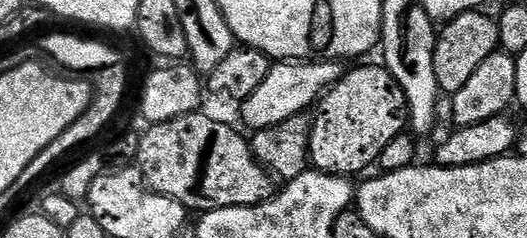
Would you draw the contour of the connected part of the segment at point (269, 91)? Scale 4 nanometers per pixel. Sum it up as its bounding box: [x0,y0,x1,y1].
[241,59,343,132]

